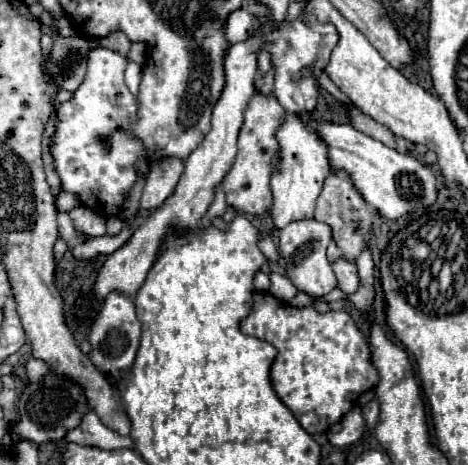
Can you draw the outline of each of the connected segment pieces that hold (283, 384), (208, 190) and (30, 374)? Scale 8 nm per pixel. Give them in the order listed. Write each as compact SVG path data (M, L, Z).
M255 292L253 312L251 312L251 316L247 316L243 320L241 332L255 336L259 340L265 340L279 350L277 360L271 366L273 388L275 388L277 396L285 402L285 406L293 412L297 422L309 434L327 432L331 424L337 424L355 406L355 398L359 398L367 390L371 390L375 386L375 380L379 380L379 376L375 376L375 368L371 368L371 352L369 352L369 344L367 344L363 332L355 326L353 318L343 310L339 310L339 312L329 310L329 312L321 314L311 306L295 308L289 302L283 302L275 296L271 296L269 292L265 292L265 294Z
M259 28L255 34L245 40L231 44L225 56L225 78L227 86L223 90L223 96L213 108L213 118L211 118L211 132L205 136L205 140L199 144L195 152L191 152L185 160L185 172L175 188L175 192L149 216L141 226L135 228L131 240L107 256L103 266L99 268L97 280L93 284L93 294L97 300L105 300L107 294L113 290L119 294L125 294L129 298L135 296L135 292L141 288L147 272L151 270L151 264L155 262L155 256L159 252L159 246L165 238L165 234L175 228L175 230L191 230L199 224L203 214L213 202L213 192L219 182L223 182L223 176L227 174L227 168L231 168L237 152L237 134L243 124L243 108L247 108L247 100L251 100L255 92L255 74L257 74L257 54L259 54Z
M33 356L27 358L27 362L25 362L25 374L27 374L27 378L31 382L35 382L39 376L43 376L47 372L49 372L49 364L47 362L43 362L39 358L33 358Z

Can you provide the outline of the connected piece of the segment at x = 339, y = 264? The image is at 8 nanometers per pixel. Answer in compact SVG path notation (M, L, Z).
M337 260L333 264L333 272L337 276L337 288L341 288L345 294L353 294L355 288L359 286L359 278L355 272L355 264L347 260Z

